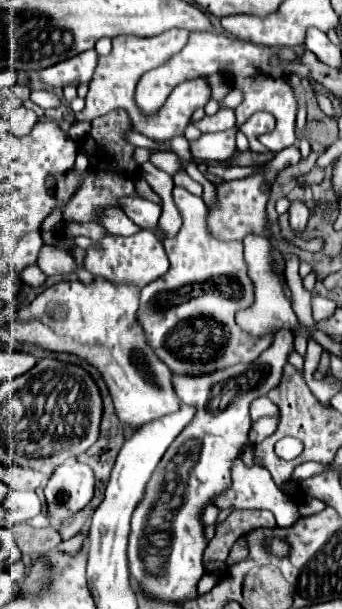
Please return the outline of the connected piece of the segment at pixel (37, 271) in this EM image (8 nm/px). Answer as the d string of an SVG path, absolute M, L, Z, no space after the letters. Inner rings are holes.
M30 265L30 267L26 267L24 271L22 271L22 279L24 279L24 283L28 283L30 287L40 287L40 285L44 285L46 283L46 273L42 273L42 269L38 267L38 265Z

